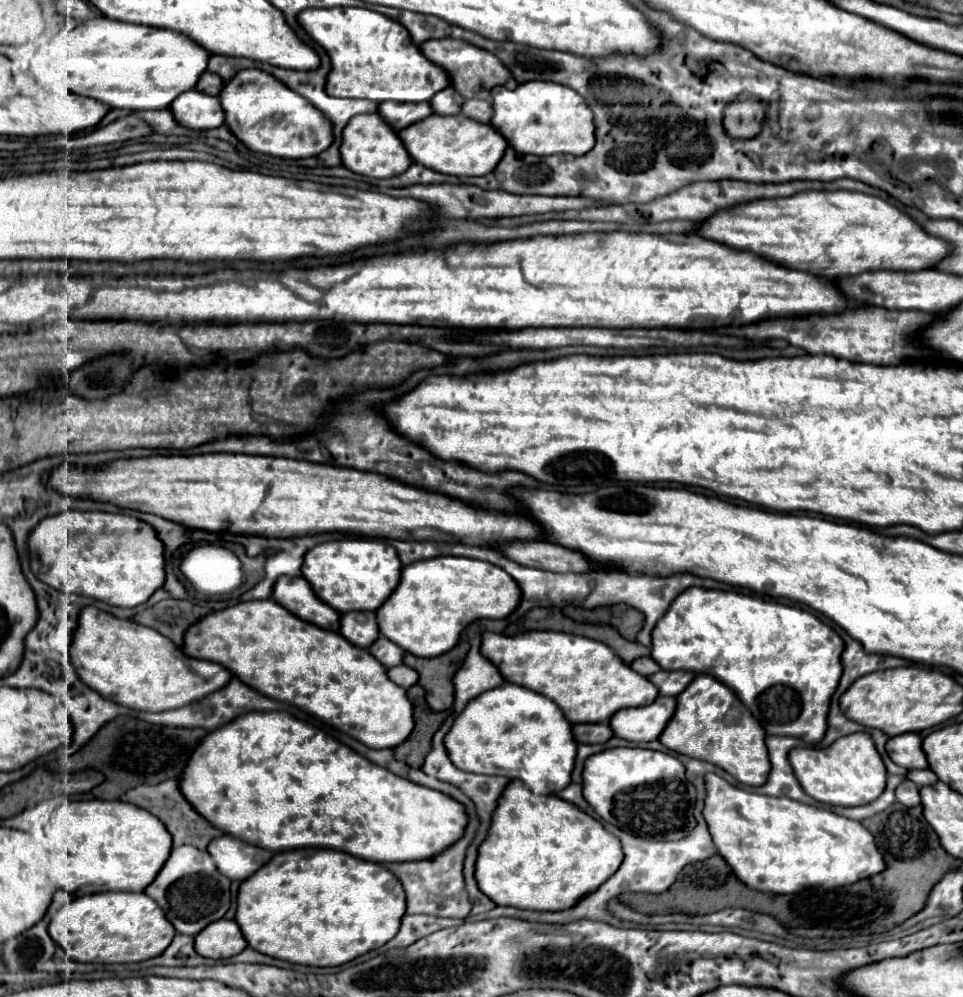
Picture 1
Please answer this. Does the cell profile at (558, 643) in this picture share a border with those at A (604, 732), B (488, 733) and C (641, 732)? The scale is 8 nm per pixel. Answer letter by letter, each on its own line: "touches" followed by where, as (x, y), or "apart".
A: touches (589, 723)
B: touches (543, 695)
C: touches (633, 707)

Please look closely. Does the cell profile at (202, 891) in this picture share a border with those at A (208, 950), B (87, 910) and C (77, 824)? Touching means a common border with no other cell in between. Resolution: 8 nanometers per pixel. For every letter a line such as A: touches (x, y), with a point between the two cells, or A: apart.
A: touches (208, 924)
B: touches (161, 909)
C: touches (158, 871)

